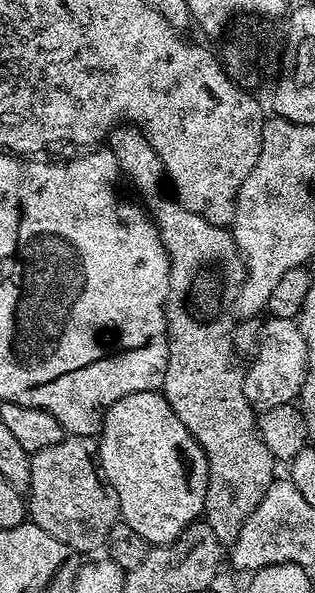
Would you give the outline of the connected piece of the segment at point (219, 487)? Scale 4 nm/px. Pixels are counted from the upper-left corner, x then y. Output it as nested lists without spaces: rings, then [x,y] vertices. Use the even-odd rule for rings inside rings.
[[[135,126],[116,127],[109,137],[109,144],[119,160],[120,173],[126,179],[128,176],[132,186],[143,195],[142,203],[159,227],[163,245],[171,259],[167,296],[169,358],[161,391],[169,406],[173,406],[177,418],[185,422],[189,434],[193,434],[195,441],[205,450],[209,462],[209,490],[203,507],[205,522],[221,543],[230,546],[234,544],[237,534],[241,534],[241,526],[245,526],[249,514],[253,514],[261,498],[265,498],[265,490],[269,490],[277,478],[277,461],[269,446],[265,446],[259,437],[257,410],[245,396],[245,368],[239,365],[241,360],[233,342],[233,330],[237,323],[235,300],[247,278],[247,266],[243,263],[243,253],[235,244],[235,237],[224,225],[209,222],[201,218],[201,214],[190,212],[178,199],[159,193],[159,187],[165,184],[163,163],[142,130]]]

